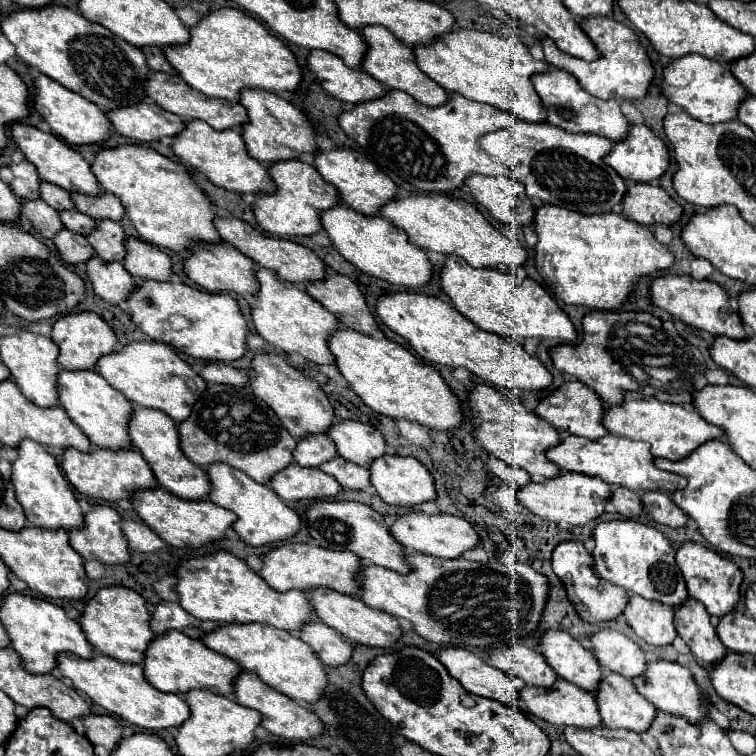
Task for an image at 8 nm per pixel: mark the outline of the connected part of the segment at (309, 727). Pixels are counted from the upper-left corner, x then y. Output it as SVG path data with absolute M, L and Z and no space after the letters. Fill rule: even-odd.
M241 671L235 677L233 693L235 693L235 699L237 699L239 705L245 705L249 709L259 711L261 713L261 727L265 727L269 733L273 733L277 737L283 737L283 739L309 739L309 737L317 737L323 731L323 725L321 725L319 717L313 711L309 711L307 707L297 705L287 695L271 689L257 675L253 675L249 671Z

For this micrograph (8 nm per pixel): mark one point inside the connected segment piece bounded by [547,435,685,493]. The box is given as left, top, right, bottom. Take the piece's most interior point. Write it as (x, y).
(619, 461)

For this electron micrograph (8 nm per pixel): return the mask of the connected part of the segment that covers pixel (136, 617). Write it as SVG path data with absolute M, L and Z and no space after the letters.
M111 585L101 587L97 595L87 601L79 617L79 625L95 651L125 663L141 663L149 641L155 637L155 633L149 629L149 619L147 601L137 591L121 585Z

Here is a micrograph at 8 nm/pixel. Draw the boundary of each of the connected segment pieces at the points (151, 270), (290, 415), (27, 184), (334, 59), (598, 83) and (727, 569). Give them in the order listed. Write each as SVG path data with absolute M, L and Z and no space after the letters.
M135 237L125 239L125 259L123 267L133 275L141 279L155 279L155 281L167 281L171 275L171 259L165 255L159 247L139 241Z
M257 353L251 361L251 377L249 387L255 397L265 401L281 419L283 427L295 437L301 439L309 433L325 433L333 423L333 407L323 393L323 389L317 385L315 379L305 377L303 371L287 365L287 361L281 355L273 353Z
M21 161L21 163L13 163L9 165L9 169L13 171L13 181L11 181L11 189L17 197L23 199L37 199L39 197L39 175L35 171L35 167L29 161Z
M313 49L307 57L307 67L317 75L321 87L339 101L361 103L385 93L383 85L361 69L347 67L337 55Z
M587 17L579 21L579 27L587 33L587 37L593 41L593 45L599 51L599 59L593 63L587 61L579 61L571 55L565 55L557 49L557 45L551 39L545 39L545 35L541 37L541 45L543 45L543 53L545 53L545 61L551 63L557 69L563 69L567 73L571 73L575 79L579 79L579 85L593 97L599 99L619 99L619 97L627 97L627 99L639 99L647 93L647 87L653 79L653 67L651 61L645 53L645 49L639 45L637 35L631 27L625 27L621 23L617 23L611 17Z
M685 541L677 549L675 559L677 559L677 567L681 567L681 573L683 573L683 579L687 583L689 595L695 597L697 601L701 601L711 615L721 617L737 605L739 585L743 581L743 573L739 571L739 567L731 559L725 559L721 553L717 553L713 549L707 549L699 543L693 543L693 541Z

